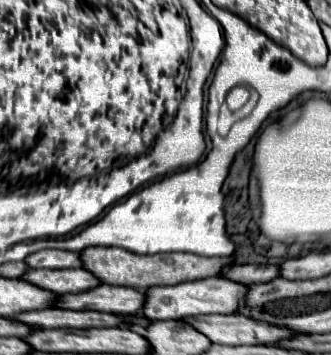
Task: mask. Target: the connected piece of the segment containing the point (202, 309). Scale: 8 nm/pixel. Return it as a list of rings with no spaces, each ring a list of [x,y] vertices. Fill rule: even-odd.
[[[208,277],[200,281],[186,281],[170,287],[152,287],[146,291],[144,315],[152,321],[160,319],[186,319],[196,315],[212,315],[212,313],[236,313],[238,307],[244,305],[248,295],[248,285],[224,279],[224,277]]]

